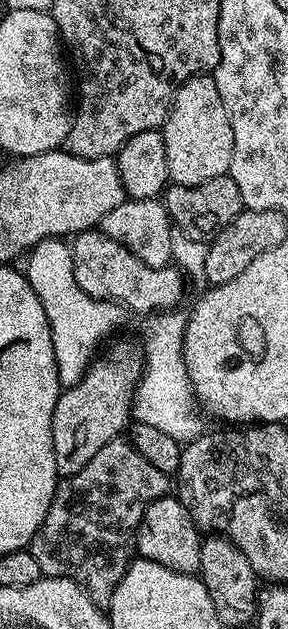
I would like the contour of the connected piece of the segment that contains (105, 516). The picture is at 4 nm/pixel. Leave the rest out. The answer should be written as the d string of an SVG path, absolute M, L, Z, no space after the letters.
M124 437L112 439L78 473L61 478L56 484L50 509L44 518L44 524L36 531L30 544L30 550L42 576L49 579L69 579L84 588L98 605L111 604L114 589L122 581L126 569L131 565L136 549L136 531L140 528L146 509L154 501L169 494L169 476L163 475L131 441Z

